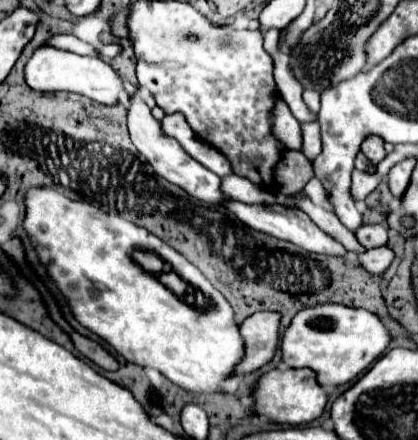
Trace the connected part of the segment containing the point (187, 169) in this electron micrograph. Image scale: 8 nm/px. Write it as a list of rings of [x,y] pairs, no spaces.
[[[135,89],[129,97],[129,111],[127,111],[127,127],[129,127],[129,135],[131,135],[131,141],[133,145],[139,149],[139,153],[143,153],[147,157],[147,161],[151,163],[151,167],[155,169],[157,175],[161,175],[163,179],[167,179],[169,183],[181,187],[187,195],[199,199],[199,201],[205,201],[205,203],[217,203],[217,201],[223,201],[225,195],[221,193],[219,189],[219,183],[221,179],[215,175],[215,173],[209,173],[209,169],[203,169],[201,163],[197,163],[193,157],[189,157],[181,145],[171,139],[171,137],[165,137],[161,133],[161,123],[157,119],[153,119],[147,103],[141,99],[139,95],[139,89]]]

